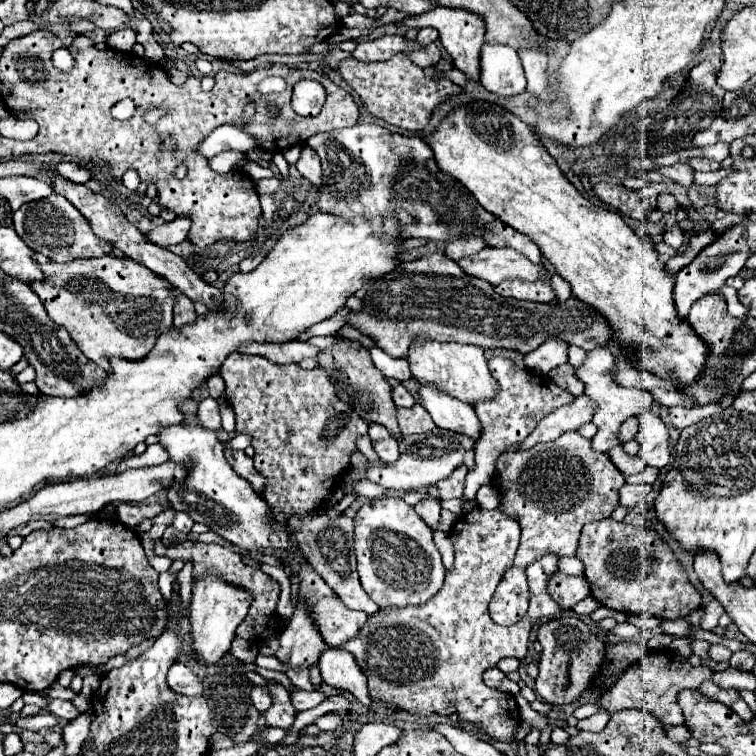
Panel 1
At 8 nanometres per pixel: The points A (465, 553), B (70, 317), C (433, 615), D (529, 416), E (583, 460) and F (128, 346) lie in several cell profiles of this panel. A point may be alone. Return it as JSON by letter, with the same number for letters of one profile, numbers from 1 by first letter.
{"A":1,"B":2,"C":1,"D":3,"E":4,"F":2}

